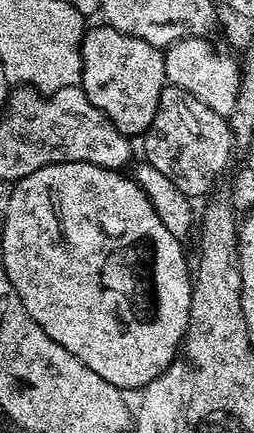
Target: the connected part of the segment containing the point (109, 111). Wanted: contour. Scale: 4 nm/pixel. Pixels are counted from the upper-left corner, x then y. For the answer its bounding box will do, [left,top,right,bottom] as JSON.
[82,25,167,137]

